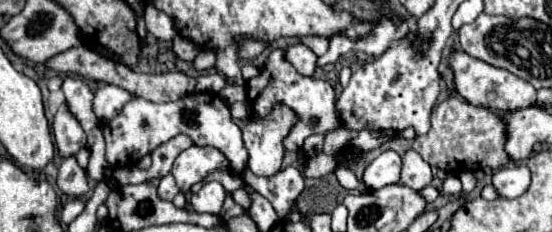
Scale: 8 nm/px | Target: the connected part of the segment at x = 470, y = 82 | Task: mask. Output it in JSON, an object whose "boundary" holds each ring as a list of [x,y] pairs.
{"boundary":[[[451,52],[449,58],[449,66],[455,74],[455,88],[457,92],[473,106],[483,106],[489,108],[493,112],[505,112],[505,110],[515,110],[521,106],[533,106],[535,104],[535,88],[525,82],[523,78],[503,70],[503,68],[495,68],[487,62],[481,62],[465,52]]]}

